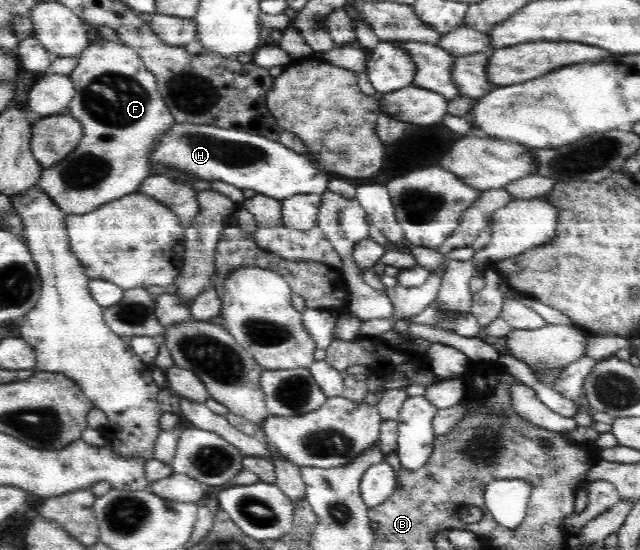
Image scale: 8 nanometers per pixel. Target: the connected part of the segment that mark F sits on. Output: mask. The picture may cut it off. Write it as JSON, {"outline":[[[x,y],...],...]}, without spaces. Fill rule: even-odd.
{"outline":[[[93,34],[86,44],[85,52],[81,52],[77,59],[77,68],[70,74],[76,91],[68,109],[81,122],[84,134],[77,148],[63,160],[59,160],[56,166],[42,171],[38,183],[44,193],[67,215],[84,215],[102,204],[135,193],[152,176],[149,165],[151,153],[154,152],[154,141],[176,124],[173,114],[157,90],[155,75],[145,67],[143,59],[134,48]]]}

